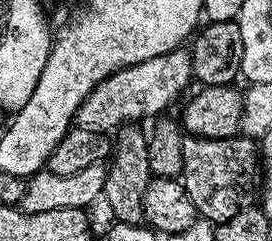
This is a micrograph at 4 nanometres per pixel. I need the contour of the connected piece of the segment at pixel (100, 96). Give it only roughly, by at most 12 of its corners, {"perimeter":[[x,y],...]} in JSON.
{"perimeter":[[190,50],[113,73],[74,126],[111,133],[162,116],[192,83]]}

